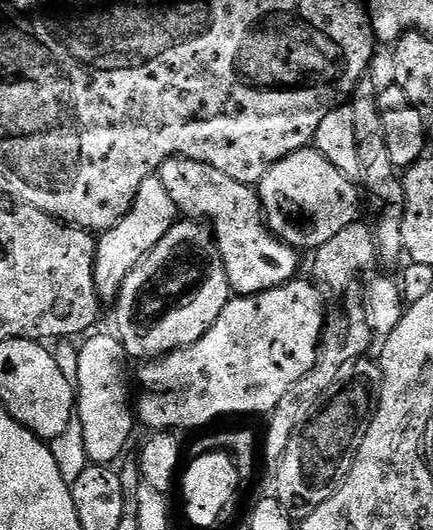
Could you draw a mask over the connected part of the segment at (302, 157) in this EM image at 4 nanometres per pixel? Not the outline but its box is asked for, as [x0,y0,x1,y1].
[255,147,358,250]

